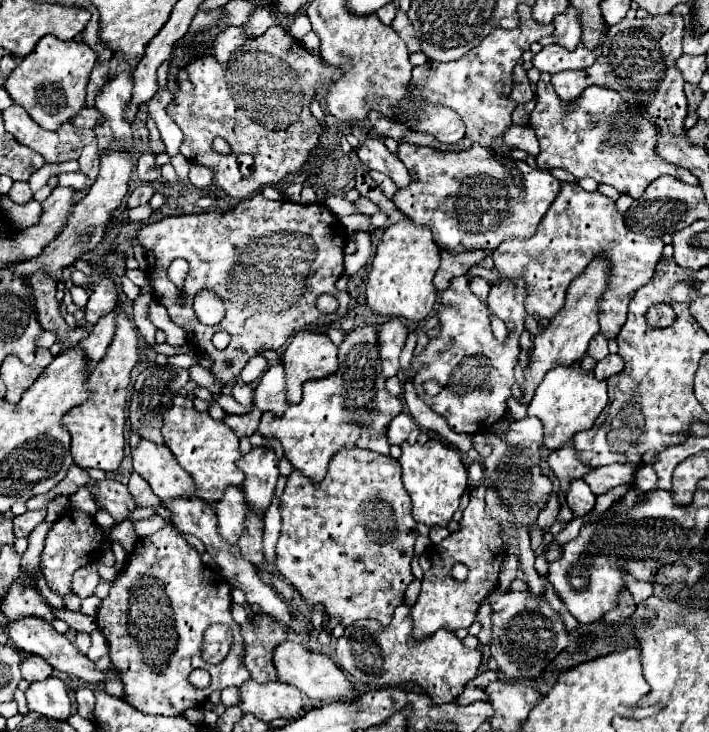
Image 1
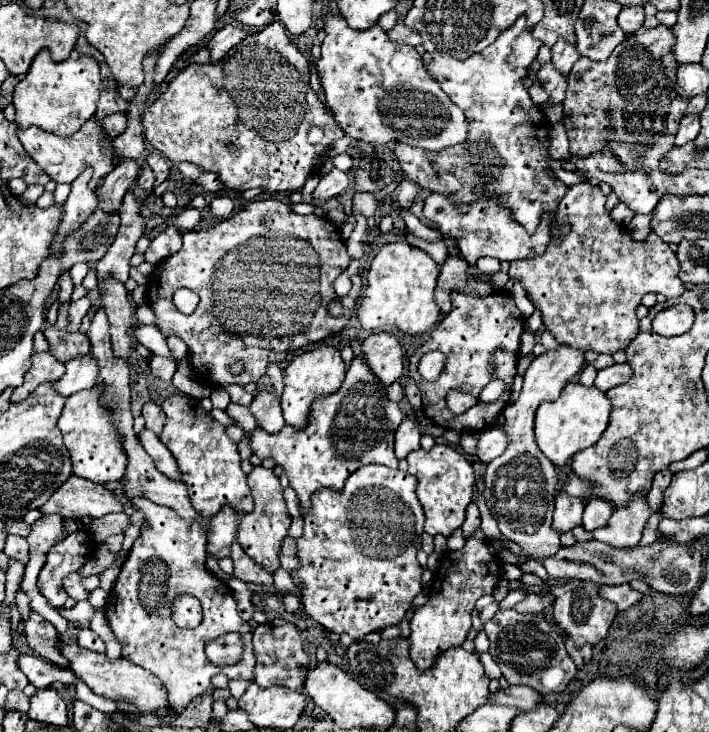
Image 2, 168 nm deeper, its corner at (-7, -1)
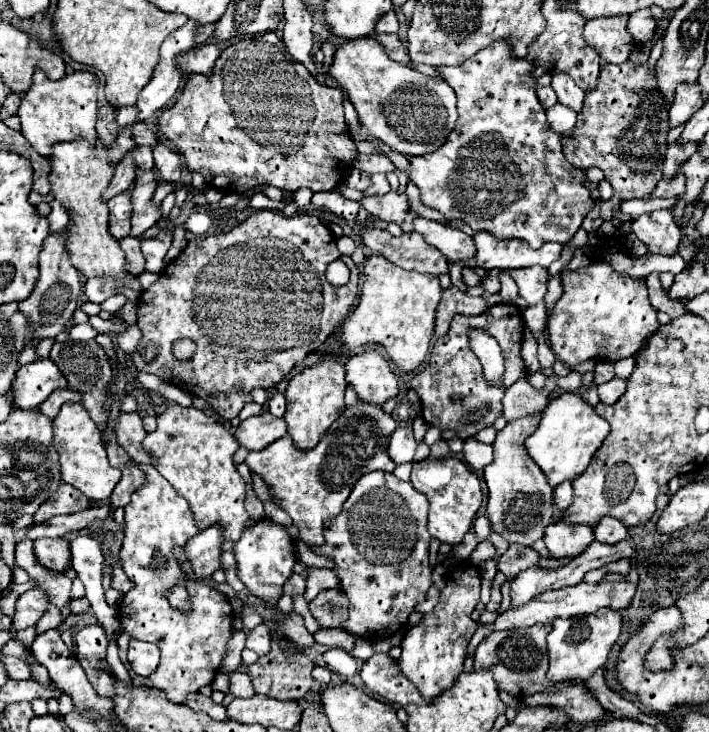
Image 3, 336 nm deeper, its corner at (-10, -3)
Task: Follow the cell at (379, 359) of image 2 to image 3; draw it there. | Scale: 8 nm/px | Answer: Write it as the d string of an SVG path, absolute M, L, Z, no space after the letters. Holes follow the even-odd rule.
M375 347L349 357L345 369L347 383L355 387L359 399L383 405L389 397L399 393L397 375L391 369L391 361L385 359L383 353Z

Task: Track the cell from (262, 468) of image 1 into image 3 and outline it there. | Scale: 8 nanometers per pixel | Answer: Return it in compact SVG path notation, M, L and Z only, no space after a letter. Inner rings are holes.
M261 519L261 521L253 523L251 527L247 527L243 531L243 535L237 541L233 553L237 557L239 577L243 579L247 589L253 595L257 595L257 597L265 599L267 603L275 605L279 601L279 597L281 597L281 587L291 577L293 565L297 561L293 539L291 539L287 527L279 525L279 523L271 523L267 519Z

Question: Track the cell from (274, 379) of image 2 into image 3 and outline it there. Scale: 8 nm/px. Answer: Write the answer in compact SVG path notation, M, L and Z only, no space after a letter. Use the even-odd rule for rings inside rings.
M275 391L267 401L267 409L271 413L275 413L277 417L283 417L283 413L285 413L285 395L281 391Z

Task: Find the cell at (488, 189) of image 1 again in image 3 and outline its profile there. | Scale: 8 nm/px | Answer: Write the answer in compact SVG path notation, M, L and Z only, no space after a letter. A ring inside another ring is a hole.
M477 231L475 233L475 261L477 267L489 271L489 269L521 269L521 267L531 267L531 265L541 265L549 267L561 253L561 243L543 243L539 249L531 249L523 239L497 239L489 231Z

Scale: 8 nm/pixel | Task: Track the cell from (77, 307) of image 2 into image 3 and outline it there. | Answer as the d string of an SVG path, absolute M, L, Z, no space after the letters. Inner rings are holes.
M79 323L69 329L69 339L75 339L75 341L89 341L89 339L95 339L95 335L97 331L89 323Z

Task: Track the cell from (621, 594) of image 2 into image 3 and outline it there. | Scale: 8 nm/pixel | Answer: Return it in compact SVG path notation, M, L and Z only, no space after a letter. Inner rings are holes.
M619 581L619 583L577 583L571 587L563 587L563 589L555 589L555 591L545 591L541 595L535 595L529 603L519 605L519 607L511 607L507 611L503 611L495 623L487 625L491 631L501 631L501 629L521 629L521 627L531 627L535 623L551 623L555 617L575 617L575 615L587 615L587 613L595 613L601 607L611 607L611 609L625 609L633 595L635 595L637 585L631 581Z

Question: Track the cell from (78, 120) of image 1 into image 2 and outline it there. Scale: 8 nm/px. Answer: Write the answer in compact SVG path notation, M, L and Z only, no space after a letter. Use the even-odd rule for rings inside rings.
M124 113L108 115L108 117L102 121L102 127L104 127L104 131L114 139L114 137L118 137L118 135L126 129L126 115L124 115Z

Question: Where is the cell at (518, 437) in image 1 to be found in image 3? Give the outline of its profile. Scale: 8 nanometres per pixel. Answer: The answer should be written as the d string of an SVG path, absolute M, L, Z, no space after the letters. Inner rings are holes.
M467 439L463 447L463 459L471 465L471 469L485 469L493 461L493 447L479 443L477 439Z

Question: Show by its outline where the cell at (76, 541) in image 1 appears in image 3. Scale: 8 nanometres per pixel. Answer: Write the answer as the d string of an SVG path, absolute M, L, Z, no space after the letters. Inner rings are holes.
M33 587L25 591L17 601L17 613L13 615L13 629L27 629L35 625L47 607L51 605L51 599L47 597L47 591L41 587Z

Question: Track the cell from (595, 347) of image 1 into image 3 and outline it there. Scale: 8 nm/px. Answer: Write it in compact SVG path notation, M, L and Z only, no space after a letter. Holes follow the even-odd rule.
M599 361L597 365L595 365L595 385L601 385L601 383L605 383L605 381L611 381L613 377L615 377L615 369L613 369L613 365L615 365L615 361Z

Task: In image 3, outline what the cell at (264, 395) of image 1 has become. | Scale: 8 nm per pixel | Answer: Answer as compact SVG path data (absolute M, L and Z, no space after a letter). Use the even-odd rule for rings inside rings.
M263 411L259 415L253 415L245 421L241 421L235 429L235 437L239 445L257 451L267 447L269 443L281 439L287 435L287 423L285 419L279 419L271 415L269 411Z

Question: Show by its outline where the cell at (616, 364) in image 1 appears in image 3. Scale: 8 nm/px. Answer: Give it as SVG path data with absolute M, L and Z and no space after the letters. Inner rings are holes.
M613 377L611 381L607 381L607 383L603 383L603 385L597 387L599 399L601 399L603 403L615 403L615 399L619 399L619 397L623 395L625 387L627 387L627 379Z

